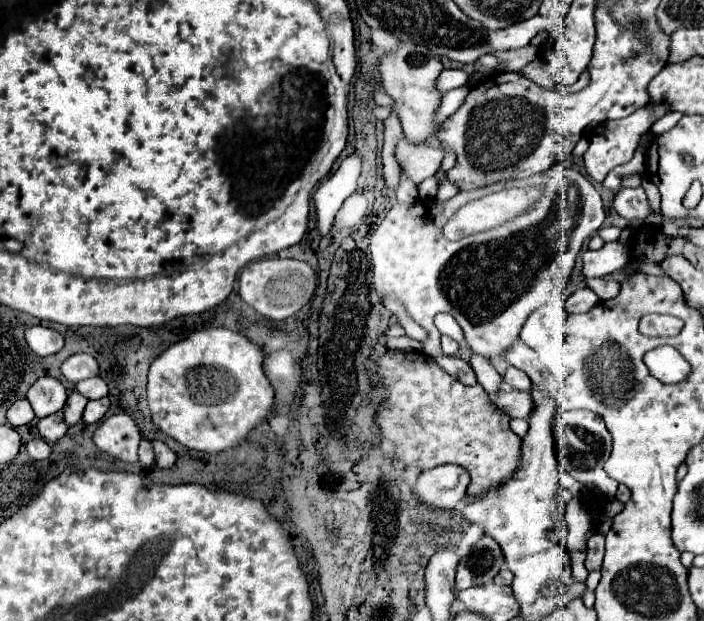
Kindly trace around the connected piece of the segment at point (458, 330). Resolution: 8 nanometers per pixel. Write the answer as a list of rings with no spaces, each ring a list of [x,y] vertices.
[[[440,313],[440,315],[436,317],[436,327],[442,335],[447,335],[460,344],[464,343],[462,328],[452,319],[452,315]]]

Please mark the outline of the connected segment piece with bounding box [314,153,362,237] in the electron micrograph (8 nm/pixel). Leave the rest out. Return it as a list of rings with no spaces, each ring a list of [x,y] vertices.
[[[356,153],[348,155],[340,167],[330,175],[314,193],[314,207],[316,207],[316,229],[324,237],[332,221],[342,207],[342,203],[356,191],[356,179],[360,175],[360,157]]]

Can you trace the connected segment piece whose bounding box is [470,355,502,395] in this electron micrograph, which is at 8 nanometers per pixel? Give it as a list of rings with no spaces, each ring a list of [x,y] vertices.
[[[472,355],[470,365],[472,365],[472,369],[474,369],[476,377],[478,377],[478,383],[486,389],[486,393],[488,393],[488,395],[496,393],[498,387],[500,387],[502,377],[500,377],[500,375],[496,373],[496,369],[488,363],[488,359],[482,357],[482,355]]]

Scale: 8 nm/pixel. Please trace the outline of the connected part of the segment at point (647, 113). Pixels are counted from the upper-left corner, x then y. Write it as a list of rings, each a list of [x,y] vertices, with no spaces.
[[[642,107],[640,111],[634,111],[632,115],[624,117],[624,119],[618,119],[618,121],[612,121],[612,123],[600,123],[598,127],[594,127],[590,131],[590,147],[588,151],[584,153],[584,165],[586,165],[586,171],[588,175],[602,183],[604,177],[618,165],[622,163],[628,163],[640,143],[640,137],[644,133],[648,133],[648,129],[652,127],[652,123],[656,119],[660,119],[662,115],[666,115],[668,111],[664,111],[664,107]]]

